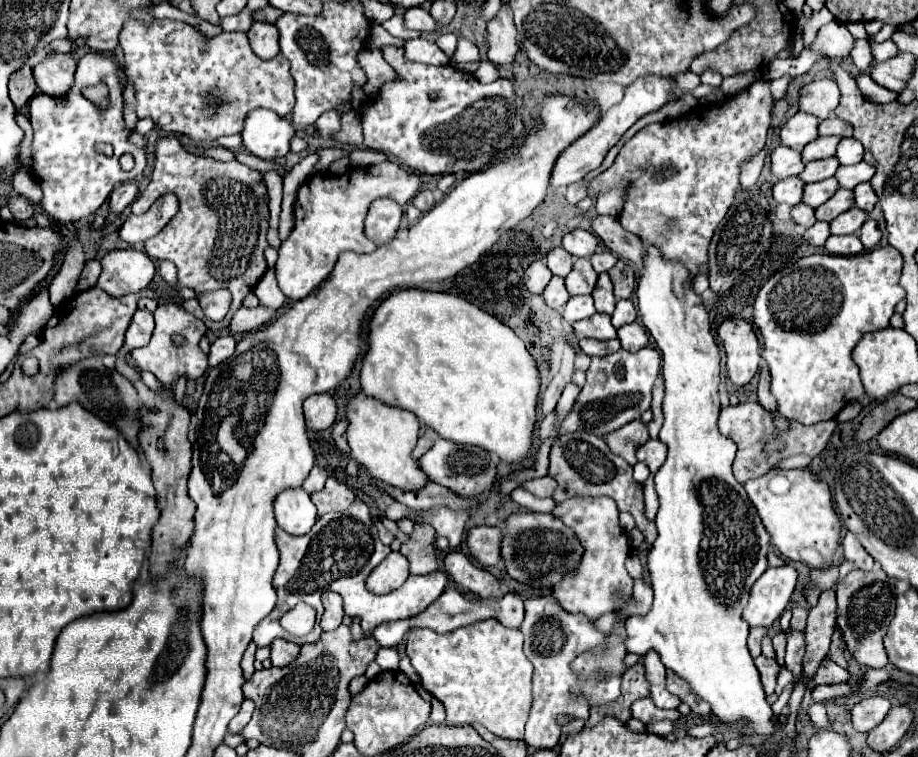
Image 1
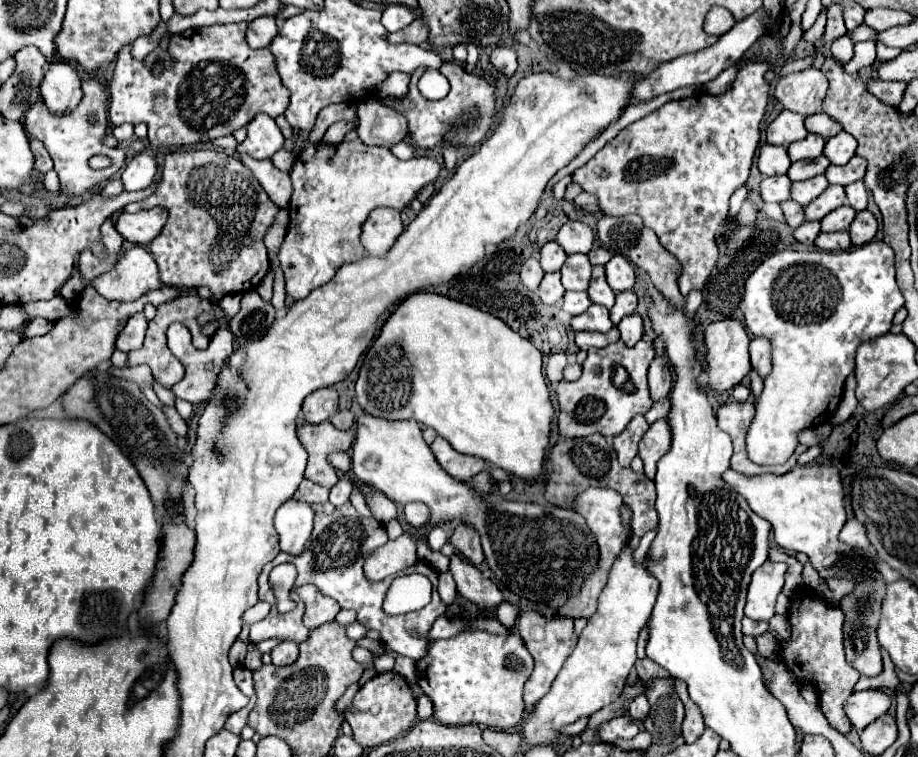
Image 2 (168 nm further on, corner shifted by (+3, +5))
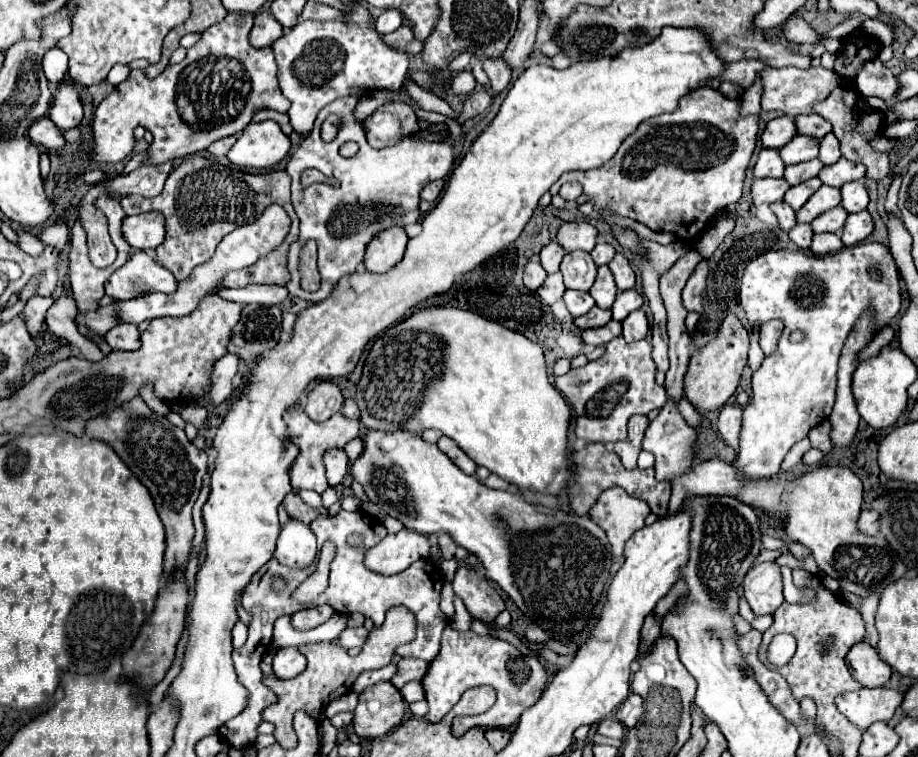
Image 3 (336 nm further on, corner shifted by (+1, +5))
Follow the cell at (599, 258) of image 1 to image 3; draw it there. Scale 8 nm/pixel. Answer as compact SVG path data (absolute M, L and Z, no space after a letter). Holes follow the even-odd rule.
M599 243L595 245L595 249L591 251L591 257L595 261L595 265L607 265L613 257L615 257L615 249L609 243Z

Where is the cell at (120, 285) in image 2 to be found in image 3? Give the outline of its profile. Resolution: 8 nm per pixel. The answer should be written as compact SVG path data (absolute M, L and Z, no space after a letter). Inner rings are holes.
M137 251L105 283L105 293L113 299L133 299L145 293L173 293L177 281L171 271L159 265L145 251Z

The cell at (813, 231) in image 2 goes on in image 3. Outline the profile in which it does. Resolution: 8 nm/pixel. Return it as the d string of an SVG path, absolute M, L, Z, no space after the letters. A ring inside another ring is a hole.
M801 223L801 225L795 225L795 227L789 231L789 237L791 237L791 241L793 241L797 247L809 249L811 239L813 239L813 229L811 229L811 225Z

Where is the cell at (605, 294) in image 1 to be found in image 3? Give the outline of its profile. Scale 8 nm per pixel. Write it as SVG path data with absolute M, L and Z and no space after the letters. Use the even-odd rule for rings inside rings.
M599 267L597 279L595 279L593 287L589 289L589 293L601 309L611 309L615 295L617 295L617 287L615 287L613 275L609 273L609 267Z

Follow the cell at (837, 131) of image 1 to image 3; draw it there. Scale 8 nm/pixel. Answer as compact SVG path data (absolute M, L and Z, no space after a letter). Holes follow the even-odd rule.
M817 113L795 117L795 125L801 135L809 135L815 139L823 139L827 133L831 133L831 123Z

